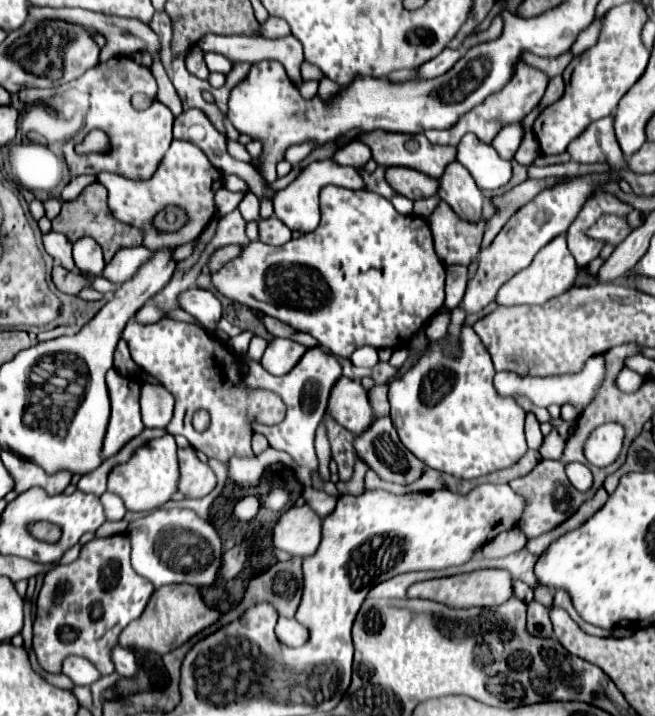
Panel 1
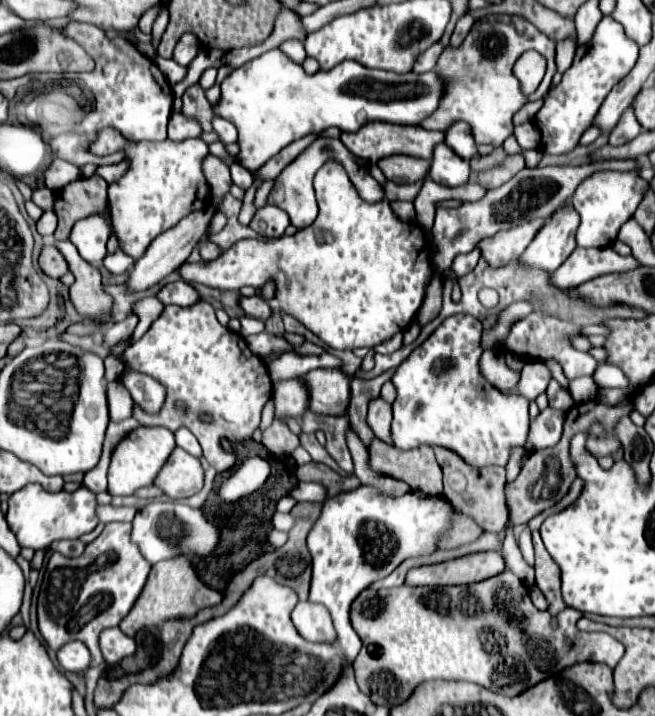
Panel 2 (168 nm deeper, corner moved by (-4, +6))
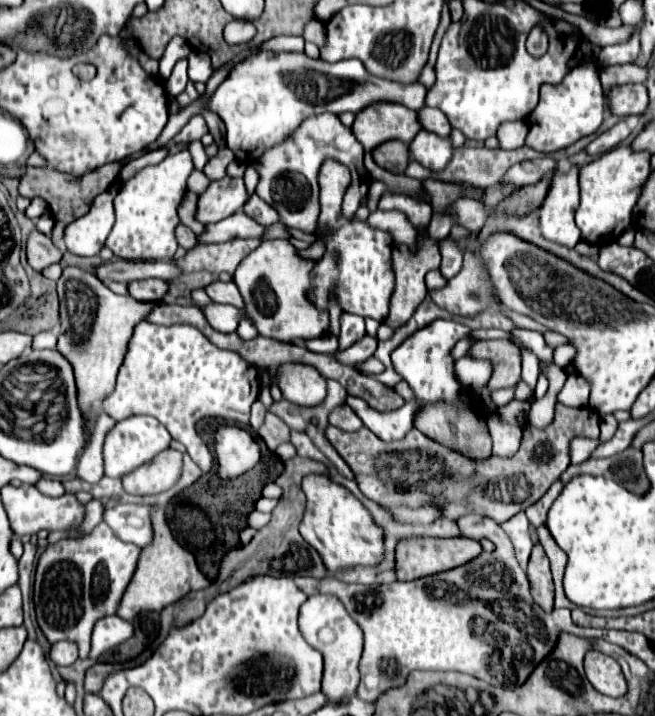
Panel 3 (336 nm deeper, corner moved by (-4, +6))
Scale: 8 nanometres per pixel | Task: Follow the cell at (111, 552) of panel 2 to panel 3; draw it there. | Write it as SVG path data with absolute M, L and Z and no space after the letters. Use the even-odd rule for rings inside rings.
M106 522L98 524L84 538L50 544L40 556L34 582L36 620L48 642L76 642L80 644L80 658L88 658L92 628L100 618L116 614L120 598L136 572L138 558L140 548L116 538Z

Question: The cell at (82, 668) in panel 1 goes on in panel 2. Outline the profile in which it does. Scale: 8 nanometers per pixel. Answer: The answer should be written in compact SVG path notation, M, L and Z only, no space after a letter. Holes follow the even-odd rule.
M68 642L58 650L58 664L68 672L84 672L88 668L88 654L82 642Z

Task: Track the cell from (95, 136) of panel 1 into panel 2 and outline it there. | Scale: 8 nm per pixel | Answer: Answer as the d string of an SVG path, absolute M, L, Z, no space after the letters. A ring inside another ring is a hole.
M102 130L96 142L90 146L94 154L112 154L124 150L126 158L132 158L128 174L118 182L108 186L108 202L112 210L112 226L120 244L120 250L134 260L140 260L150 242L176 226L192 210L202 210L210 204L210 188L202 174L202 158L208 154L208 144L200 138L188 138L184 142L140 142L132 144L122 138L116 130ZM204 188L204 198L198 196L198 190Z

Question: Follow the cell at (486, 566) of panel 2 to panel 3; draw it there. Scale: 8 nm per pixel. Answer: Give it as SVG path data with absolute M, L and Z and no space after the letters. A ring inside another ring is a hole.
M450 538L450 540L406 540L398 544L398 552L396 552L396 578L398 580L416 580L416 578L424 578L424 576L432 576L432 574L440 574L444 570L452 570L456 566L464 566L468 564L472 558L482 554L482 546L478 540L470 540L470 538Z

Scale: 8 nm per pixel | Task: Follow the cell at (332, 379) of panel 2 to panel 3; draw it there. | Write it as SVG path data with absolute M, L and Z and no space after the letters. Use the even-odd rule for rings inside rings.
M284 364L278 374L278 386L284 398L298 406L318 406L326 398L326 378L306 364Z

